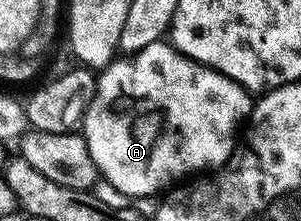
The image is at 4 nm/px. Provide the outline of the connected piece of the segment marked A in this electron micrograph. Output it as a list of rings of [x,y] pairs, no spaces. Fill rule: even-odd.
[[[159,40],[137,52],[121,55],[111,64],[99,69],[96,78],[96,93],[84,115],[82,135],[90,150],[90,158],[94,158],[94,166],[100,171],[103,183],[108,183],[114,191],[121,192],[124,196],[152,196],[155,192],[163,193],[165,190],[171,189],[177,182],[187,181],[197,174],[223,168],[224,163],[232,157],[232,151],[236,149],[238,133],[247,121],[248,115],[252,113],[253,103],[253,97],[238,82],[226,78],[226,74],[216,72],[213,68],[202,66],[197,60],[186,58],[178,49],[173,48],[171,43]]]

